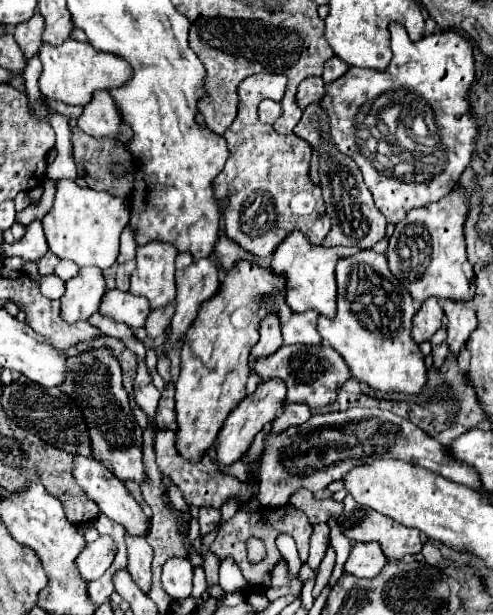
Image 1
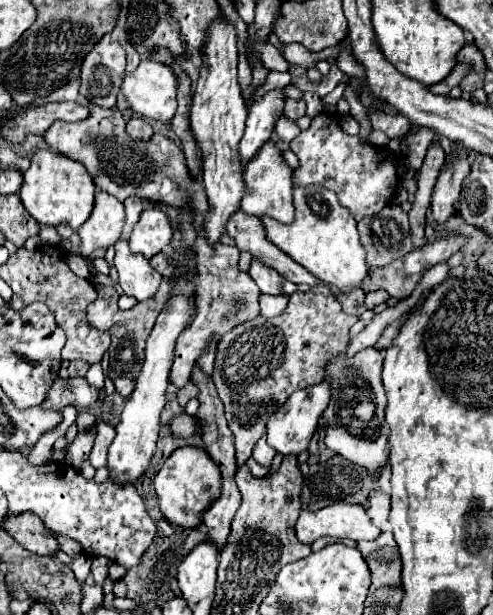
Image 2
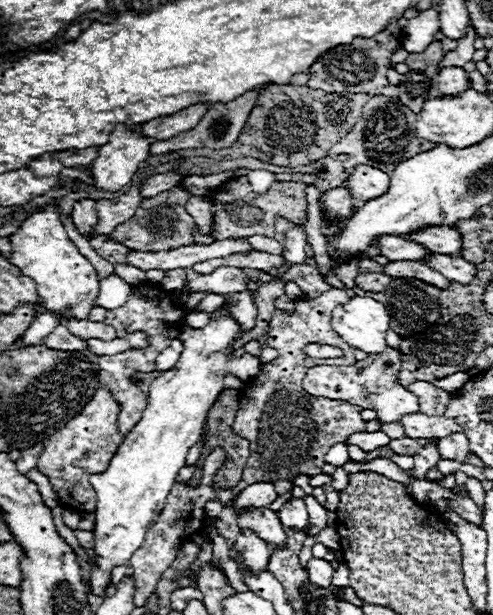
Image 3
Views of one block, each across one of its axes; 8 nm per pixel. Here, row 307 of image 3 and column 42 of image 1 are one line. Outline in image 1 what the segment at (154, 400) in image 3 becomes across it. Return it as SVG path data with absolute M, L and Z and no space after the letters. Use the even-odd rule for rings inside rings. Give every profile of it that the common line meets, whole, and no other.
M56 180L56 198L50 212L44 216L42 226L48 248L58 256L76 262L78 266L110 268L118 258L120 234L130 218L128 198L116 198L92 188L78 188L72 180Z

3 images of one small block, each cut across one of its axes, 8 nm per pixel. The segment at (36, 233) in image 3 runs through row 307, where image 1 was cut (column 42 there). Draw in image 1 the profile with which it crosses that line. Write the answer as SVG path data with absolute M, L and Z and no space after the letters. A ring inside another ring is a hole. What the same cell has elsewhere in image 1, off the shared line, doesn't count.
M68 38L60 46L44 44L40 48L40 62L40 92L48 100L58 100L70 106L84 106L90 102L94 90L118 88L130 78L130 66L122 58L108 52L100 52L90 42L78 42L72 38Z

